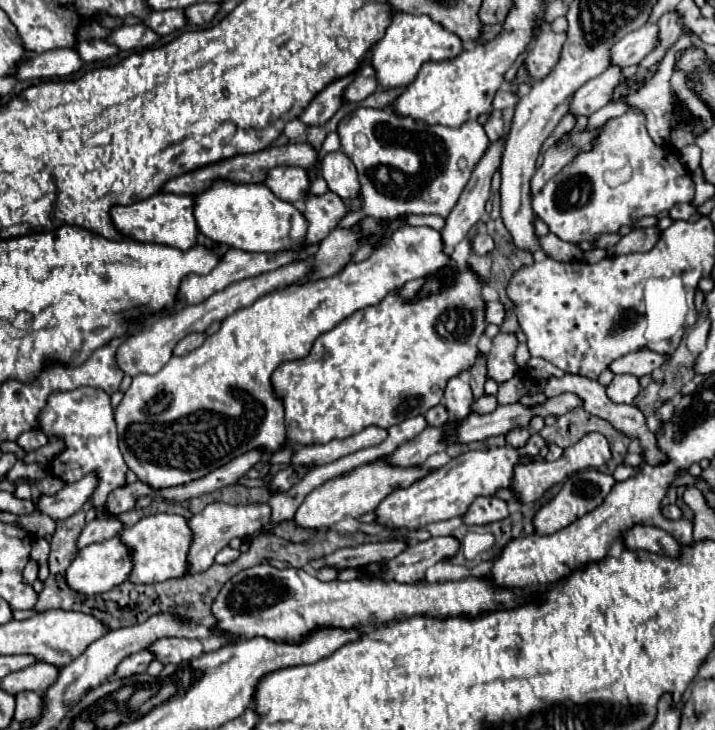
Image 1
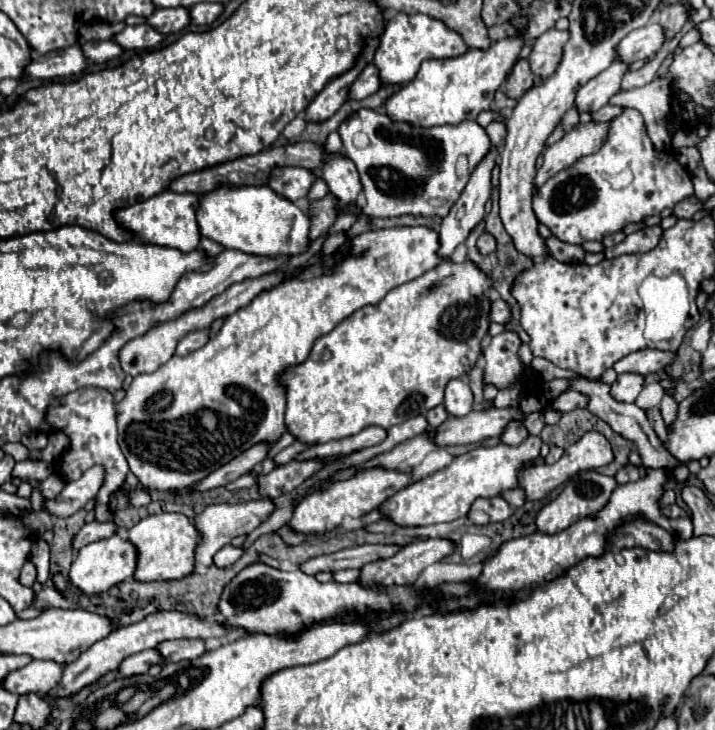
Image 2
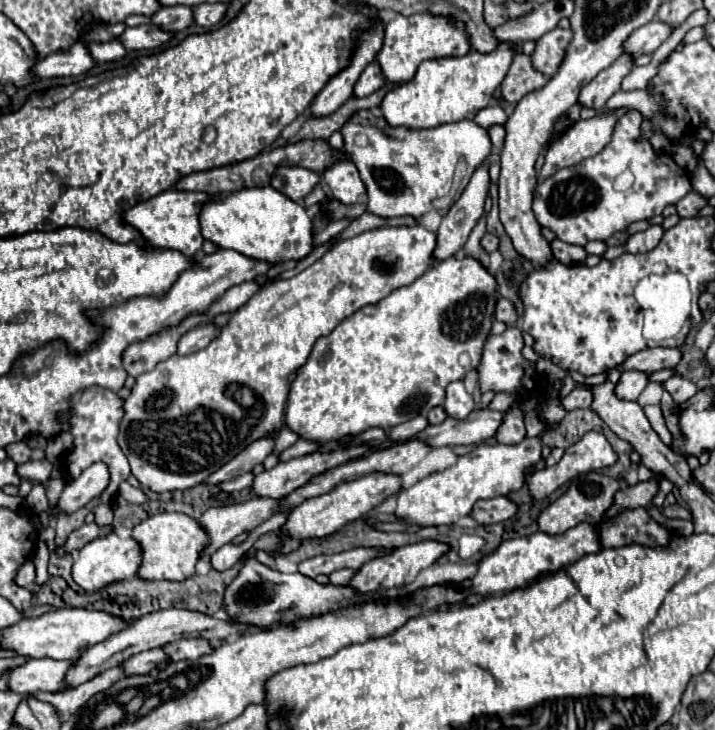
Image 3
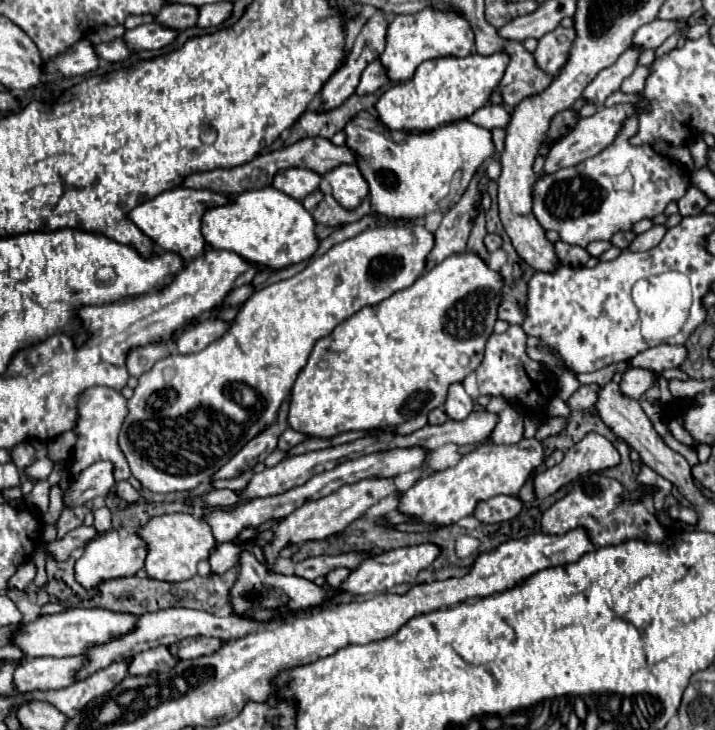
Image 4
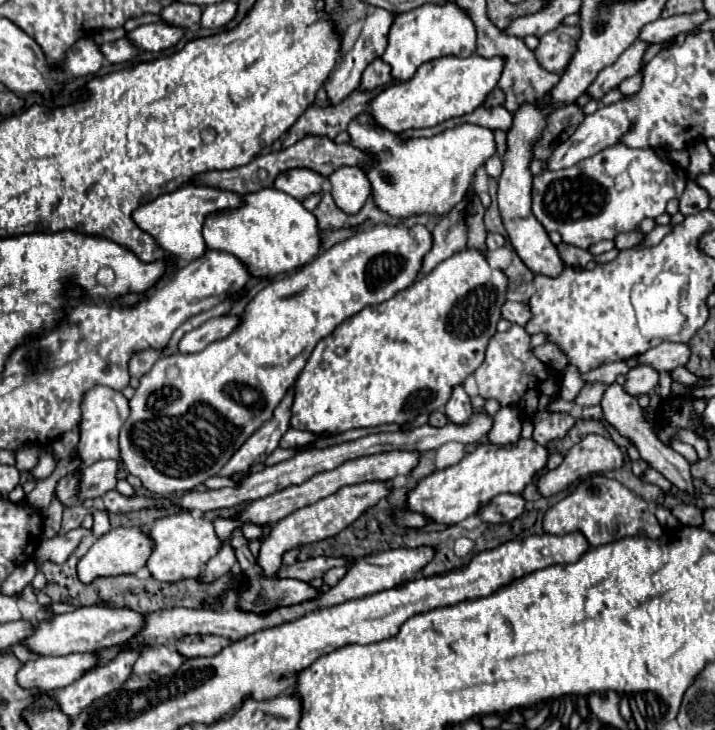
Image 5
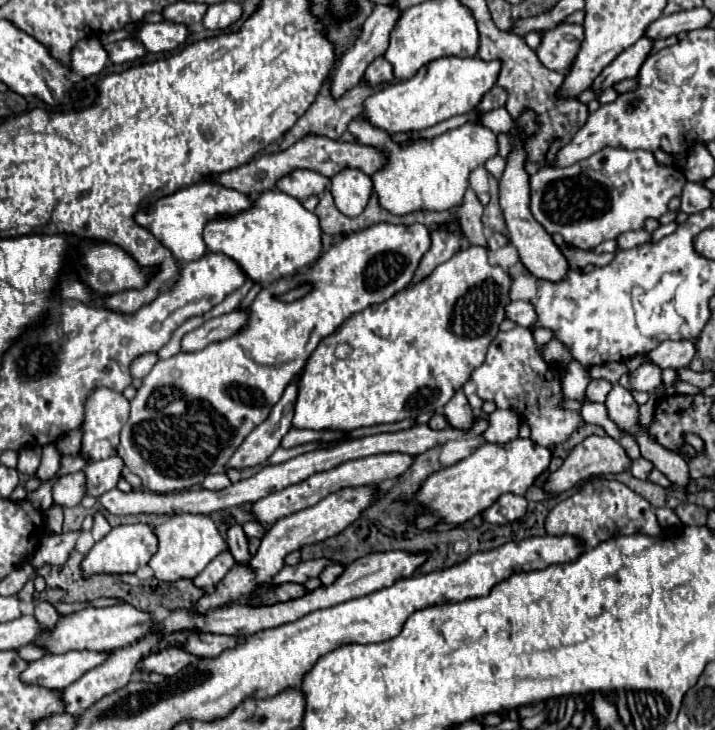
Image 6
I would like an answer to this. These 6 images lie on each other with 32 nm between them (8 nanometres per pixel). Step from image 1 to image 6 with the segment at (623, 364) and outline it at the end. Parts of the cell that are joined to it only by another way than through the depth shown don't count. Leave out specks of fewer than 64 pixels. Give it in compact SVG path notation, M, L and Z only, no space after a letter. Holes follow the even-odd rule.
M664 340L656 350L648 352L650 362L664 368L686 368L696 354L694 340Z

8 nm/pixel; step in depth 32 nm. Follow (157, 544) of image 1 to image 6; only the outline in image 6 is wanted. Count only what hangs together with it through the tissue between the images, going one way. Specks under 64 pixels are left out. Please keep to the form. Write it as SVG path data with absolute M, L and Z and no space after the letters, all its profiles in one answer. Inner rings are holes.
M178 514L178 516L170 516L170 520L166 520L164 524L158 524L154 530L158 536L158 552L152 556L152 560L148 564L154 570L154 576L164 582L194 578L218 554L228 552L228 542L220 534L216 522L210 516Z

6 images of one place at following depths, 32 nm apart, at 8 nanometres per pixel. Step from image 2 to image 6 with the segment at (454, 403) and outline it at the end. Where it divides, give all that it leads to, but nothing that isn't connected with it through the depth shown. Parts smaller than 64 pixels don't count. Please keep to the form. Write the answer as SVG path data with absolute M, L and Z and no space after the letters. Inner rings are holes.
M458 390L452 400L444 406L444 416L448 420L448 424L456 430L470 430L474 426L474 416L472 416L472 408L464 396L462 390Z

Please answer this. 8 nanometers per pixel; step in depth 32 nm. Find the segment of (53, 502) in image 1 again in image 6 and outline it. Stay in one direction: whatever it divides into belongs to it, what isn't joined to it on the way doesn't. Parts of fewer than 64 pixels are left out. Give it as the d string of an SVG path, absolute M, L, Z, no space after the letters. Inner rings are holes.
M110 456L104 460L90 462L86 466L86 494L90 496L100 496L112 488L116 488L118 480L122 478L124 470L124 460L120 456Z

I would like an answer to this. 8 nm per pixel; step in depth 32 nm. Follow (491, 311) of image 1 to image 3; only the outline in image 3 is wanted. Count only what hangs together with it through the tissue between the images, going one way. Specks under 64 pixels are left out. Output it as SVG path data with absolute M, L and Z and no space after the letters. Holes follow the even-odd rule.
M508 298L498 300L498 304L496 304L496 320L506 322L508 326L514 326L520 320L520 316L516 312L516 306Z

